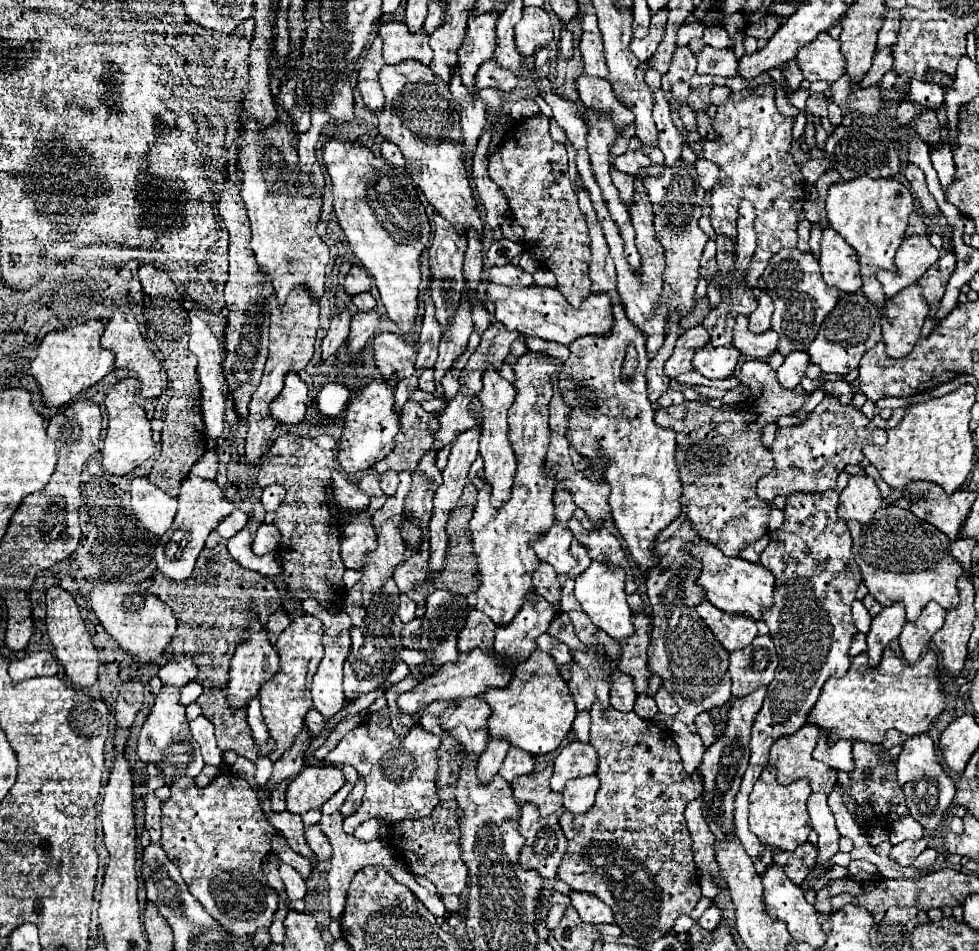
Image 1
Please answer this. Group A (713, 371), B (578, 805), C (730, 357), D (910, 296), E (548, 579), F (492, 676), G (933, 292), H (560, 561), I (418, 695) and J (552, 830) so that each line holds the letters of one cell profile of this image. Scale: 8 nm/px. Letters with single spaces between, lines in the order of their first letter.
A C
B
D
E
F I
G
H
J

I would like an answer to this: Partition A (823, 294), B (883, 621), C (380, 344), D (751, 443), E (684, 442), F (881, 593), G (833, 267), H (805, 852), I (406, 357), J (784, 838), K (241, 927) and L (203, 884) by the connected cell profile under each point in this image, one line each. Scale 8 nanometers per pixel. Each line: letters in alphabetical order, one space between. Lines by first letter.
A
B
C I
D E
F
G
H
J
K L

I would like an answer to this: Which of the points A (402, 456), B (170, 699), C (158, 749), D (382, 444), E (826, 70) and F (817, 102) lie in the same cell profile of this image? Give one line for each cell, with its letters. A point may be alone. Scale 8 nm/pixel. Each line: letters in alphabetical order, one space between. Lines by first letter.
A
B C
D
E
F

